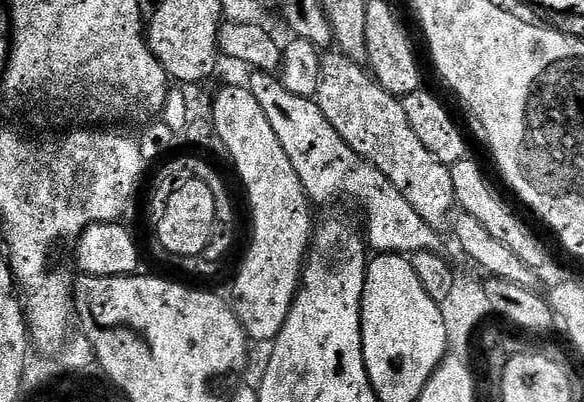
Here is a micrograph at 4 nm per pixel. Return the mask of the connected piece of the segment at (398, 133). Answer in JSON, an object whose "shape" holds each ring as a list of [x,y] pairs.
{"shape":[[[336,50],[326,51],[321,57],[319,90],[315,99],[327,122],[335,126],[339,138],[343,138],[343,142],[347,142],[347,146],[351,146],[351,150],[355,150],[355,154],[362,156],[368,164],[374,164],[389,179],[391,186],[395,186],[395,190],[399,190],[399,194],[403,194],[403,198],[411,202],[411,210],[415,210],[415,214],[419,214],[423,222],[427,222],[432,228],[444,229],[444,224],[449,220],[449,211],[454,211],[457,202],[455,186],[449,173],[450,165],[439,162],[439,158],[435,158],[435,154],[431,154],[431,150],[427,150],[427,146],[419,142],[415,130],[411,130],[407,122],[401,100],[378,84],[362,65],[351,62],[351,58]]]}

